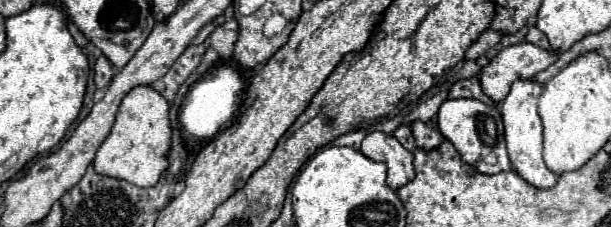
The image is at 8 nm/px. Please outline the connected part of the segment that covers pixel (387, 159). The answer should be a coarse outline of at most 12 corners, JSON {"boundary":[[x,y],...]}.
{"boundary":[[370,132],[360,152],[388,166],[388,186],[414,178],[414,156],[394,136]]}

